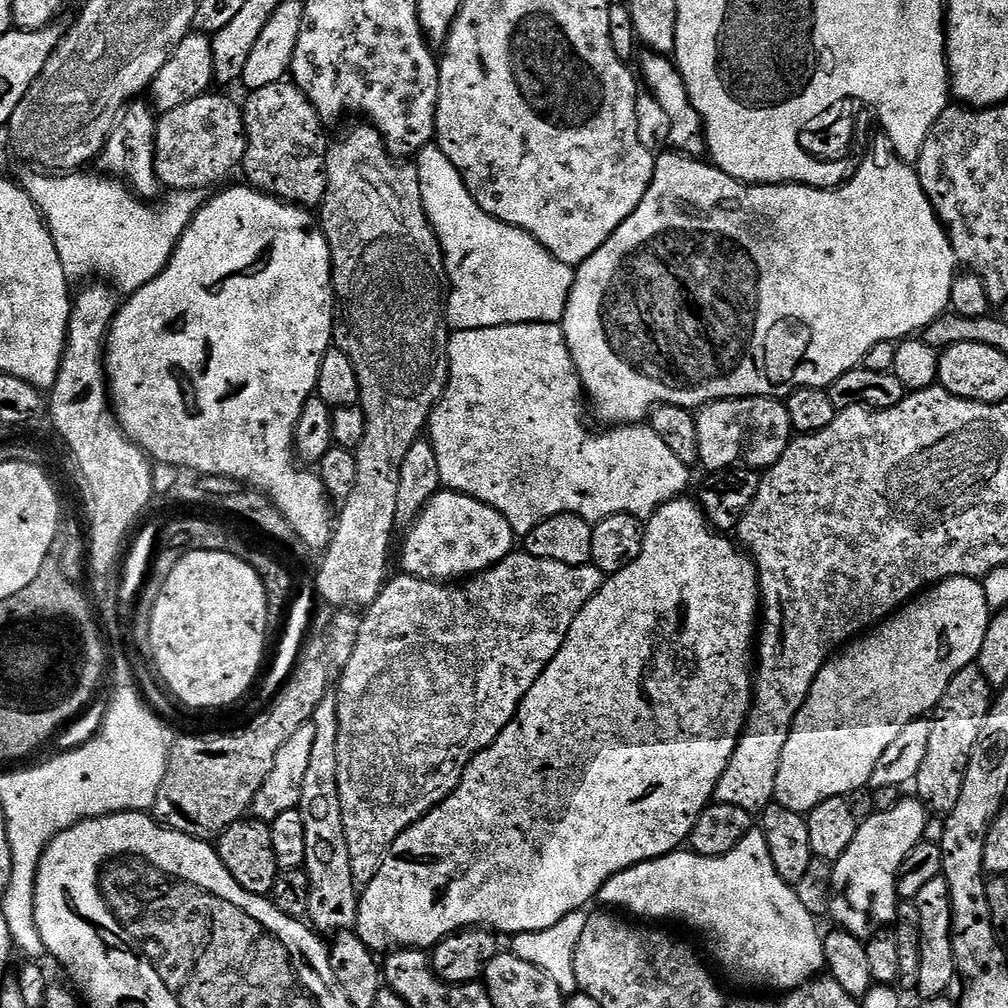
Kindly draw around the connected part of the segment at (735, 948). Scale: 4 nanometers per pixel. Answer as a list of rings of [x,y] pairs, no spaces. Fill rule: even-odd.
[[[760,830],[748,832],[746,838],[742,838],[742,842],[738,842],[738,846],[734,846],[734,850],[730,850],[730,854],[700,856],[691,850],[677,850],[671,852],[669,856],[659,856],[656,860],[647,860],[638,866],[630,866],[626,870],[614,874],[604,883],[598,900],[599,903],[604,903],[601,905],[607,906],[609,909],[619,910],[621,913],[629,912],[629,914],[624,913],[629,917],[645,916],[648,919],[645,921],[648,922],[660,922],[656,920],[681,920],[682,923],[689,924],[692,928],[697,928],[708,939],[708,944],[712,947],[712,952],[716,955],[717,962],[730,975],[741,976],[742,979],[749,980],[752,984],[761,984],[764,988],[784,988],[780,990],[799,988],[801,984],[819,977],[825,971],[824,942],[822,932],[816,929],[816,924],[818,924],[817,917],[812,916],[810,910],[806,910],[806,906],[802,906],[802,902],[798,902],[798,894],[796,893],[795,887],[785,882],[778,874],[778,870],[774,870],[774,862],[770,862],[770,846],[766,846],[766,838],[764,837],[763,831]]]

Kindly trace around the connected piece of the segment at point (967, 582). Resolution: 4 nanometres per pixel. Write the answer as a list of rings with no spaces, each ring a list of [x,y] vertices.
[[[955,576],[931,585],[923,594],[907,601],[879,626],[843,645],[827,660],[814,682],[810,694],[792,723],[790,738],[782,746],[782,762],[778,762],[775,803],[807,814],[823,800],[847,797],[848,792],[868,788],[878,758],[886,754],[890,742],[906,730],[911,720],[927,717],[946,694],[950,678],[966,666],[975,664],[982,650],[982,638],[990,619],[986,590],[979,579]]]

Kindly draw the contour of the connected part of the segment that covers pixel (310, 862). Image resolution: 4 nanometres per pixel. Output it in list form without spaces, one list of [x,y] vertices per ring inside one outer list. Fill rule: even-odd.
[[[329,690],[326,698],[318,702],[318,710],[314,710],[310,722],[314,726],[314,743],[310,750],[310,763],[300,787],[298,805],[302,822],[306,822],[306,858],[303,869],[310,878],[310,906],[306,920],[317,933],[335,934],[355,929],[360,909],[360,892],[354,870],[350,866],[350,846],[346,842],[346,826],[342,826],[342,798],[338,794],[338,702],[335,691]]]

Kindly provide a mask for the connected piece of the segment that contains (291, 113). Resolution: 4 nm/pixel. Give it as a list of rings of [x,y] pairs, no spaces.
[[[287,79],[274,82],[270,86],[262,86],[262,90],[254,90],[248,92],[246,98],[248,101],[243,101],[242,111],[244,113],[244,129],[246,130],[246,138],[248,145],[246,146],[246,154],[242,165],[242,173],[251,187],[257,188],[259,192],[266,192],[269,196],[277,196],[280,200],[286,200],[291,204],[299,204],[301,208],[309,210],[319,209],[321,202],[326,194],[326,186],[328,185],[328,149],[330,147],[329,137],[324,137],[325,121],[320,119],[320,116],[314,110],[312,103],[306,98],[306,94],[294,82],[289,82]]]

